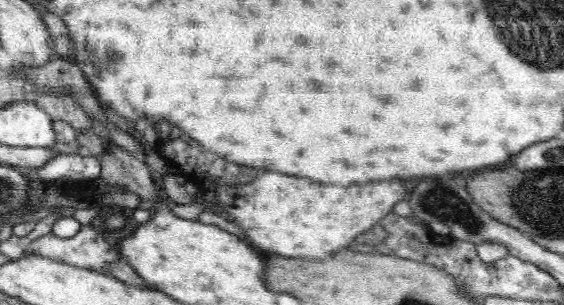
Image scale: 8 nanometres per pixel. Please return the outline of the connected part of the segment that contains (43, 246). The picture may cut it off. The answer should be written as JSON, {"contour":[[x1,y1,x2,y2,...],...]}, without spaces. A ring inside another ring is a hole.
{"contour":[[89,224,81,226,77,234,69,238,60,238,50,232,33,240,28,247,34,256,52,259,57,262,70,264,71,266,100,271,102,273,108,270,110,264,118,263,121,260,120,253,118,250,110,247,105,235]]}

